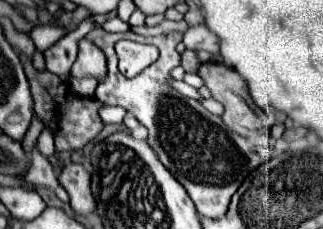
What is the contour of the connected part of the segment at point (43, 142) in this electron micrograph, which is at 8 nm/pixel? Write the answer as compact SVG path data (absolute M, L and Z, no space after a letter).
M44 128L44 130L42 130L42 134L40 134L40 138L38 138L36 148L38 148L38 150L40 150L40 154L42 154L42 156L46 156L46 158L50 158L50 156L54 154L54 138L52 138L52 132L50 132L48 128Z

